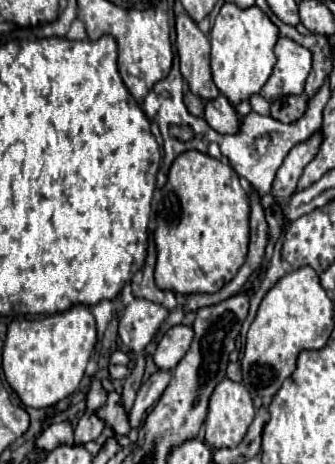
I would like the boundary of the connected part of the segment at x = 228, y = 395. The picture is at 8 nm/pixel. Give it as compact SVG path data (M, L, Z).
M221 380L211 394L205 418L205 440L215 448L237 446L253 422L253 400L241 382Z

